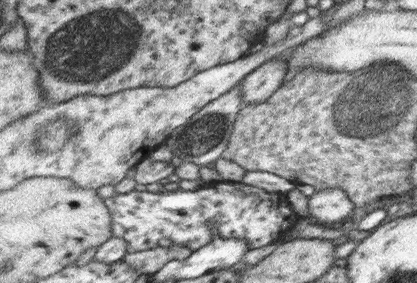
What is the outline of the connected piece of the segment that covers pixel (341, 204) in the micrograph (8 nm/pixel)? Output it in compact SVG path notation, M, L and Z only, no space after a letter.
M339 187L318 191L309 197L308 213L321 224L337 223L350 217L355 209L348 193Z

